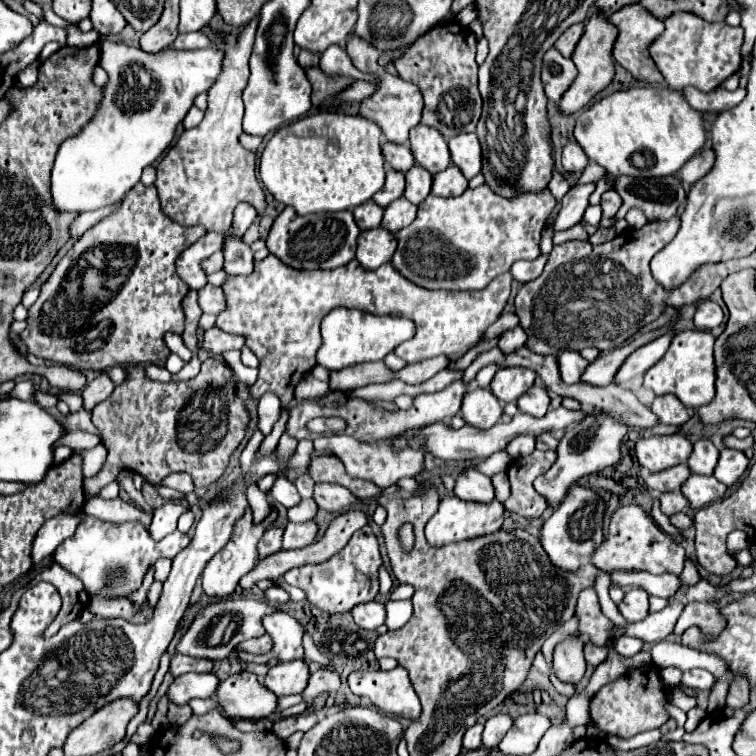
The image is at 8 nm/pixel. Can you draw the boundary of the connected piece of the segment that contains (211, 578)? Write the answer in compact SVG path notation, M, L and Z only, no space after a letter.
M272 506L266 520L260 522L260 524L254 524L252 508L246 508L244 516L240 520L236 520L232 536L226 542L226 546L212 556L212 560L206 564L206 568L202 572L202 588L208 596L228 596L228 594L234 592L234 588L238 586L238 580L256 566L256 562L258 562L258 542L260 542L262 534L266 532L266 528L276 520L276 516L278 516L278 510Z

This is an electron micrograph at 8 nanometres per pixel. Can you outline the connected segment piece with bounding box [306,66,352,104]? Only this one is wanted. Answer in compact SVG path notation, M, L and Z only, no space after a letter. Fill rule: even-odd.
M316 66L306 70L306 76L312 84L312 100L314 104L322 102L328 96L334 96L336 92L340 92L340 88L348 86L352 80L350 78L340 78L340 76L324 76Z

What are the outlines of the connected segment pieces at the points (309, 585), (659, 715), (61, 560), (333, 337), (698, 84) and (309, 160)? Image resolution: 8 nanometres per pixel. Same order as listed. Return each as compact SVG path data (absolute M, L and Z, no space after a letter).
M364 526L362 530L354 532L350 542L338 554L334 554L330 560L326 560L322 564L314 564L314 566L306 564L306 566L292 568L284 574L284 580L290 586L302 588L306 592L308 602L318 606L320 610L330 612L330 614L336 614L336 612L342 614L342 612L352 610L356 604L374 600L374 596L378 594L380 566L382 566L382 560L380 560L376 536L372 534L370 526Z
M644 666L640 670L632 670L624 674L624 678L614 680L600 688L590 702L590 720L604 734L612 734L618 738L632 738L638 732L660 728L670 718L664 710L666 702L666 686L660 682L656 666Z
M86 514L84 520L80 520L76 532L54 550L54 560L84 582L86 594L90 598L124 598L140 588L142 578L152 562L156 562L160 556L174 558L188 544L190 536L178 530L164 540L154 542L146 526L140 522L116 524Z
M334 308L322 320L322 340L320 352L316 360L320 366L328 370L342 370L352 364L382 360L388 352L400 346L404 340L414 336L414 322L402 316L378 316L366 314L362 310L348 310L348 308Z
M688 12L672 14L672 18L664 20L664 24L666 30L660 38L656 38L656 42L652 42L650 54L670 88L680 90L684 86L694 86L702 92L712 92L740 70L740 48L744 42L742 26L732 28L726 22L710 24Z
M316 114L296 120L276 130L260 156L260 178L270 194L284 206L296 208L298 214L352 210L370 200L384 186L384 154L380 148L380 126L362 116Z

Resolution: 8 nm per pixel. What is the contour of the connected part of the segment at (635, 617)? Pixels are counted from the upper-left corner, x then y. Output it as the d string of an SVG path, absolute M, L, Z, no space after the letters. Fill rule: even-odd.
M632 588L624 600L618 604L618 610L622 612L622 616L628 622L638 622L644 620L650 612L650 602L648 602L648 594L642 588Z

